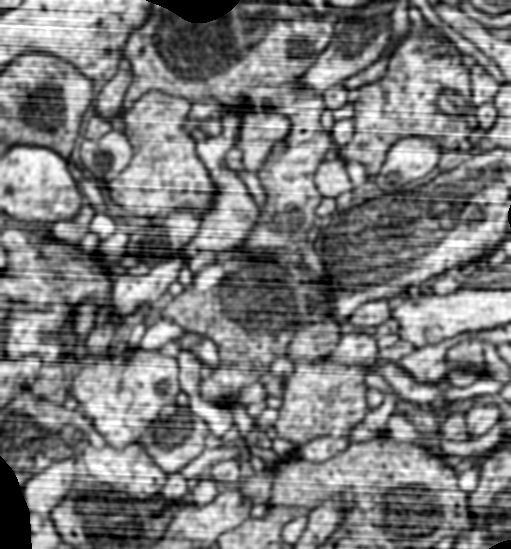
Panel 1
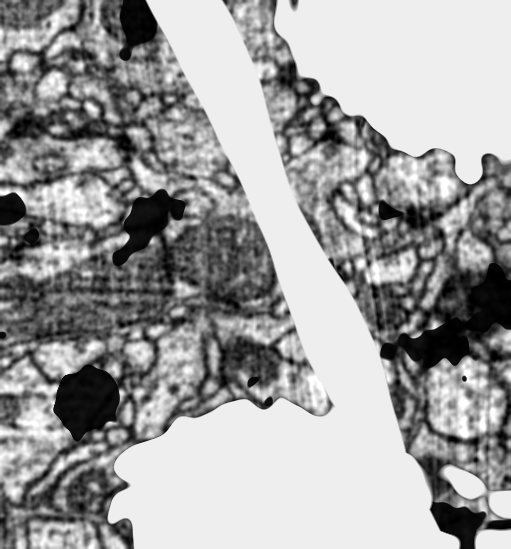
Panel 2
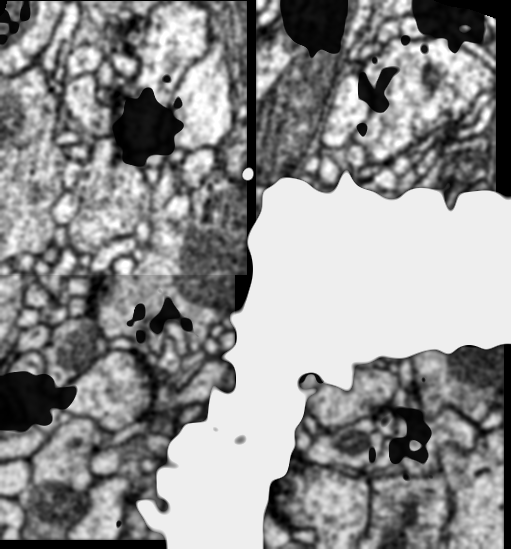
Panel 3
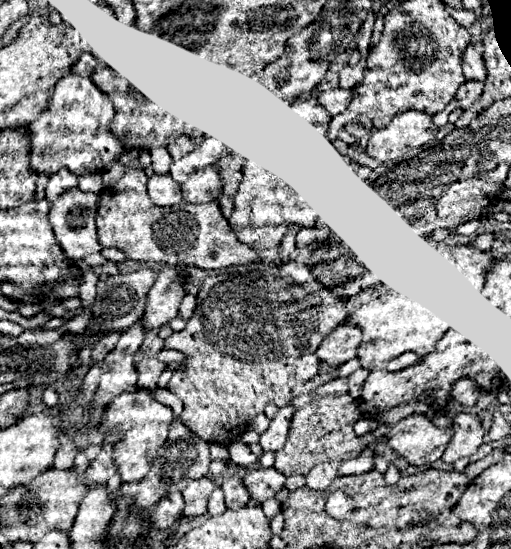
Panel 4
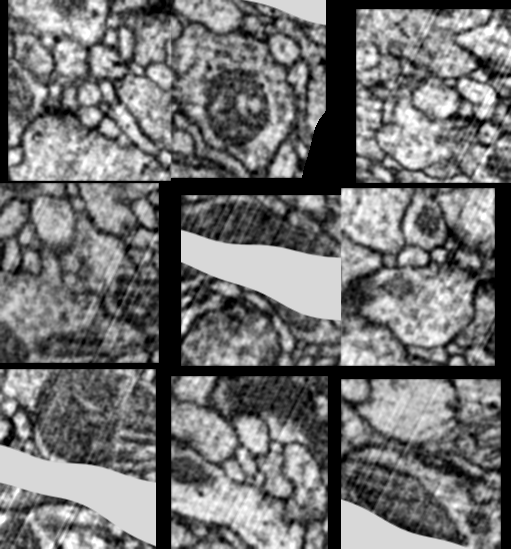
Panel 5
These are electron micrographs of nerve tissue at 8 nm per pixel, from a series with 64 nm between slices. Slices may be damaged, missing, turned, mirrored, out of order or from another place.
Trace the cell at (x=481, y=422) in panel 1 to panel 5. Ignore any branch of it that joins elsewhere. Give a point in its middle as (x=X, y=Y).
(x=481, y=96)

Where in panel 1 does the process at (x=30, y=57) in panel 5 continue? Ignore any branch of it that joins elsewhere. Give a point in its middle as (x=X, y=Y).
(x=176, y=486)

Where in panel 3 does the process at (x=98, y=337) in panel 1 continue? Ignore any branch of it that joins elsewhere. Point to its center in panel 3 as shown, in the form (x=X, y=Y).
(x=187, y=416)

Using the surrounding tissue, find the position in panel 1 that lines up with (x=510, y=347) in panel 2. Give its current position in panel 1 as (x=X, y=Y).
(x=7, y=247)

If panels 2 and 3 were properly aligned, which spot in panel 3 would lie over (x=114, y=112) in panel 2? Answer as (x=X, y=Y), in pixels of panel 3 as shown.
(x=104, y=120)

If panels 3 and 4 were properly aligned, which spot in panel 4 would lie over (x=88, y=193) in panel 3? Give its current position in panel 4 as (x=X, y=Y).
(x=331, y=451)

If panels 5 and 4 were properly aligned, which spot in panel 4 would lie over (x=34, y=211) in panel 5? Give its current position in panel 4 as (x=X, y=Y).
(x=186, y=192)

